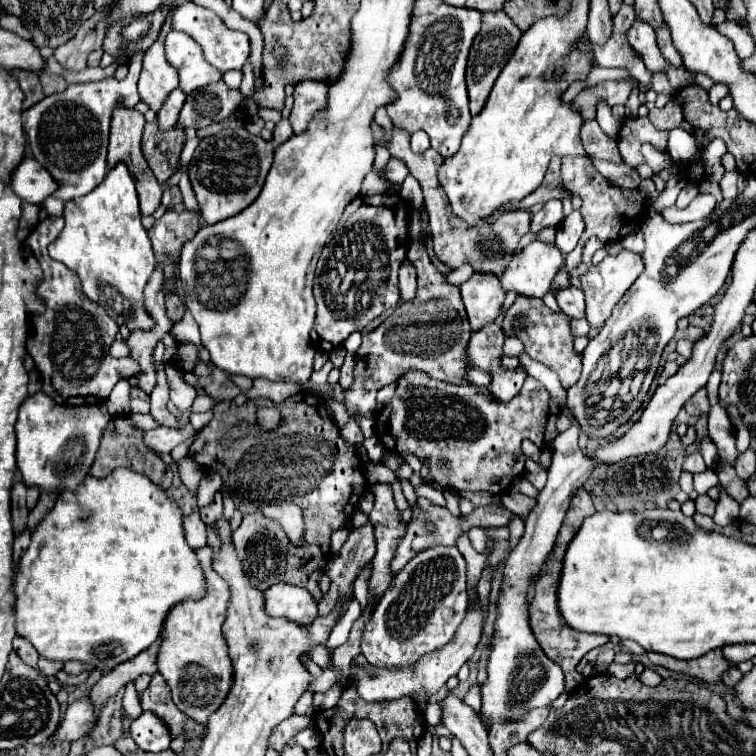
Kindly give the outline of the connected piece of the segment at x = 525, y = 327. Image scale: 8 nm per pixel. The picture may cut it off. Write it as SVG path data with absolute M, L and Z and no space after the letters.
M516 297L516 301L508 307L504 313L504 323L502 331L506 337L516 337L524 343L524 351L530 355L530 359L544 363L550 367L558 377L564 389L570 389L578 379L582 371L582 361L580 355L574 349L574 335L570 327L572 317L566 313L556 313L544 305L542 299L536 297Z

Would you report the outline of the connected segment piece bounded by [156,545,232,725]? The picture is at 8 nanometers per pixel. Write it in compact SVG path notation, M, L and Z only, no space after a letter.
M196 549L198 563L204 571L206 593L200 601L182 601L168 611L164 619L162 643L158 649L158 673L166 679L172 689L172 701L198 723L206 723L208 717L220 707L230 685L232 685L232 663L228 657L228 645L222 635L222 623L226 619L226 605L230 591L224 579L212 569L212 549Z

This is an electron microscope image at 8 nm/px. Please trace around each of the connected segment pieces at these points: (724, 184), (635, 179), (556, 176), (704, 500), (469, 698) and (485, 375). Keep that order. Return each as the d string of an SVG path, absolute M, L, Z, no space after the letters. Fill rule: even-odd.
M738 171L724 173L724 177L722 177L722 181L720 181L720 187L722 187L722 193L724 193L726 199L736 199L736 195L738 195L736 181L738 181Z
M592 159L594 161L594 167L612 183L618 183L622 187L628 187L628 189L636 189L638 183L640 183L640 177L634 169L630 169L628 165L612 165L612 163L606 163L606 161L598 161L598 159Z
M554 157L548 165L548 170L546 171L542 185L540 185L534 193L530 193L528 197L524 197L524 199L520 199L520 201L510 201L508 205L502 205L500 211L530 209L532 205L536 205L536 203L544 203L544 201L548 201L548 199L558 199L562 201L564 196L562 189L565 188L560 175L560 166L561 158Z
M699 495L695 500L695 507L698 513L706 513L706 515L714 515L715 502L707 495ZM706 509L706 511L704 511Z
M472 685L468 689L463 701L466 705L472 707L477 713L480 712L482 706L482 697L481 697L481 688L480 685Z
M476 369L476 373L468 371L468 377L470 377L472 383L476 381L476 385L482 385L482 387L488 387L490 381L492 381L492 373L490 371L484 371L484 369Z

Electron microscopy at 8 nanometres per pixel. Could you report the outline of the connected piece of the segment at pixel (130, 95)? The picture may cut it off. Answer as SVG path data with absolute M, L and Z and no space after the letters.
M138 49L136 55L130 57L130 73L124 81L110 77L90 83L70 83L62 93L48 95L22 113L22 125L34 159L44 165L58 183L52 197L66 203L90 193L102 183L104 175L108 173L106 147L112 109L118 101L122 101L126 107L134 107L140 101L136 81L142 69L144 53L144 49Z

